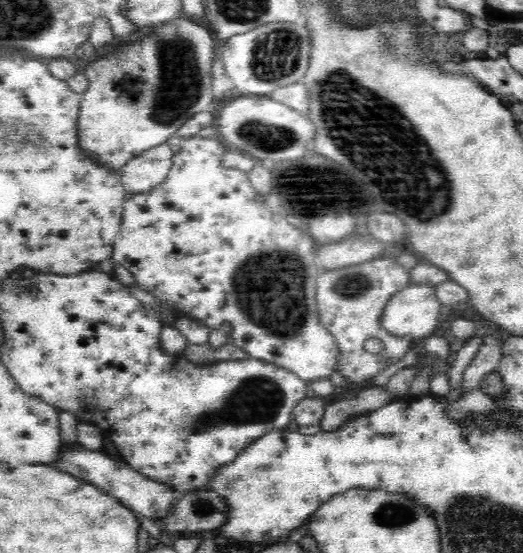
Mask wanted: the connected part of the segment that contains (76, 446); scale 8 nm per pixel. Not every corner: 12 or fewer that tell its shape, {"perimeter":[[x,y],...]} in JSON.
{"perimeter":[[65,443],[51,466],[155,520],[178,501],[103,449]]}

